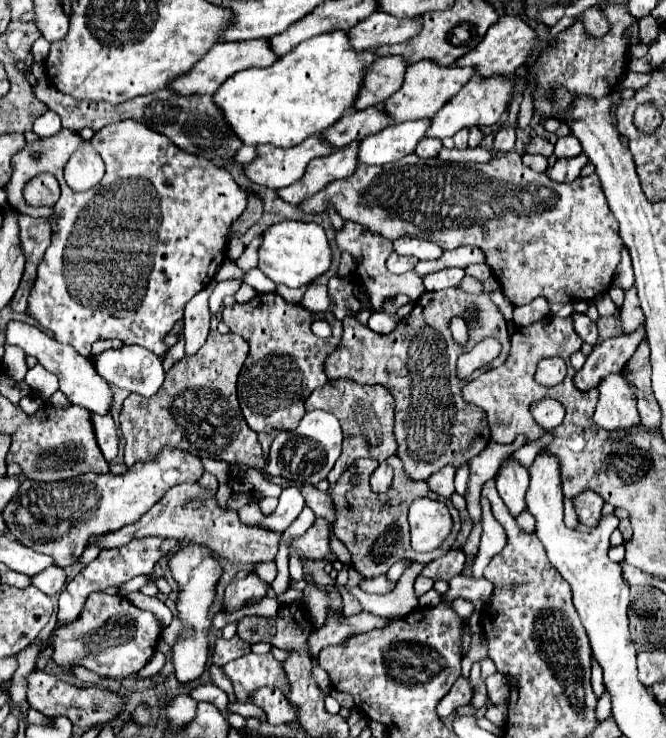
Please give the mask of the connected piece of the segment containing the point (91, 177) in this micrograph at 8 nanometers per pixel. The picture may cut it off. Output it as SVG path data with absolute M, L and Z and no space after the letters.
M83 128L79 136L83 144L73 152L73 156L65 164L64 178L71 190L83 192L97 186L97 182L101 182L105 166L101 162L101 156L91 146L93 130Z

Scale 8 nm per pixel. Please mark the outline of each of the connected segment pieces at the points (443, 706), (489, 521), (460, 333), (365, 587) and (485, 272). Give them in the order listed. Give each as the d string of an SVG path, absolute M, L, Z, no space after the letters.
M459 678L459 680L451 686L451 690L443 696L443 700L437 704L437 714L439 714L441 718L445 718L445 716L453 714L459 706L469 704L471 698L473 698L473 690L471 690L469 680Z
M482 497L480 503L482 509L481 546L471 568L471 578L481 578L489 560L505 546L505 530L501 528L499 522L495 522L491 514L490 502Z
M453 318L449 328L453 330L453 338L459 342L459 344L465 344L467 342L467 326L463 322L463 318Z
M383 574L383 576L377 576L377 578L363 578L359 582L359 588L363 592L371 592L371 594L389 594L393 590L393 584Z
M485 263L472 264L465 268L464 270L466 275L472 276L479 280L485 280L491 277L491 271L489 270L489 267Z

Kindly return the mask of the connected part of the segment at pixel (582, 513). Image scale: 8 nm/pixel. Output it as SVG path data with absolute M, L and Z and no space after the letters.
M583 492L577 498L573 498L575 502L575 510L579 516L579 522L583 526L597 526L597 522L601 520L601 508L603 508L603 500L599 494L595 492Z

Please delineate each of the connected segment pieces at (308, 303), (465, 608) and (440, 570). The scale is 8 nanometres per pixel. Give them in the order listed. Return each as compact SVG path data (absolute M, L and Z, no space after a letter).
M311 284L307 288L307 292L303 294L301 304L307 310L313 310L313 312L329 312L331 310L331 300L329 300L329 294L327 294L327 286Z
M464 598L455 599L452 602L452 607L455 610L455 612L465 620L468 620L475 610L473 604Z
M451 548L445 556L429 562L421 574L431 580L447 580L449 582L453 576L461 574L463 564L465 564L465 554L457 548Z

